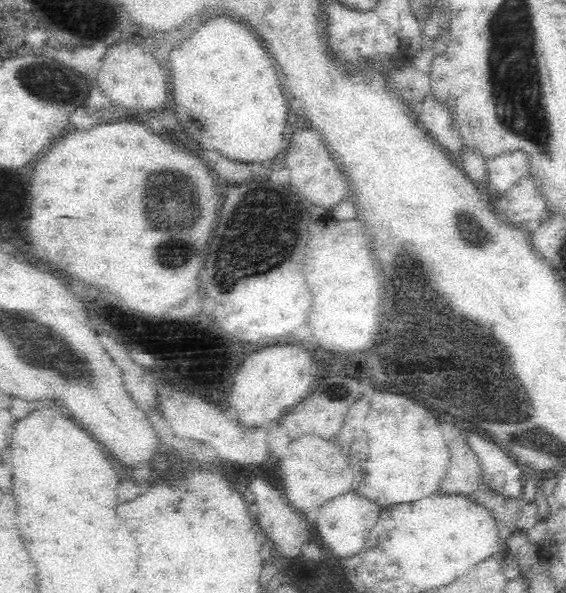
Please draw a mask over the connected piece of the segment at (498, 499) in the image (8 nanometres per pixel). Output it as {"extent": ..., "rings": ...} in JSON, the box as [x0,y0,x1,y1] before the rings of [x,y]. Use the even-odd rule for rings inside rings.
{"extent":[468,483,525,541],"rings":[[[484,483],[469,493],[468,496],[492,512],[492,515],[497,519],[501,541],[505,541],[504,537],[506,537],[508,529],[510,527],[515,528],[516,519],[518,519],[518,513],[525,504],[524,501],[522,499],[506,500],[496,492],[492,492]]]}

